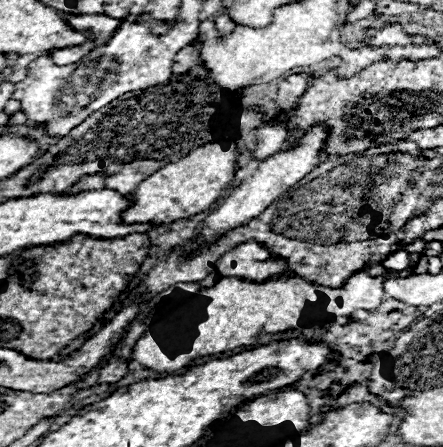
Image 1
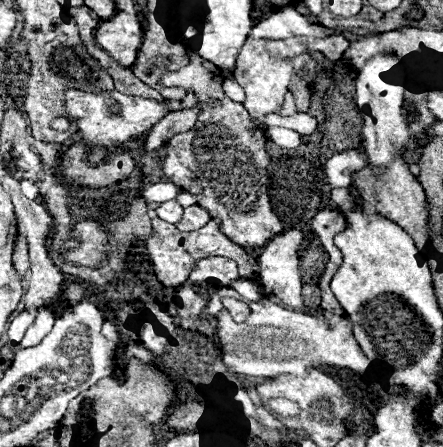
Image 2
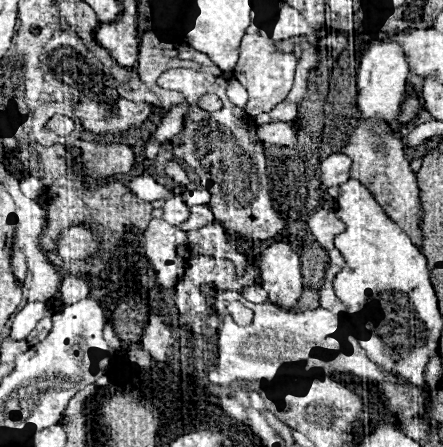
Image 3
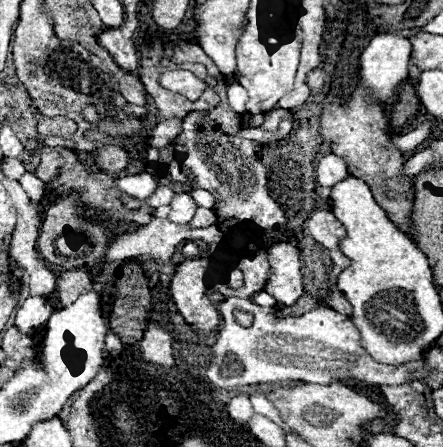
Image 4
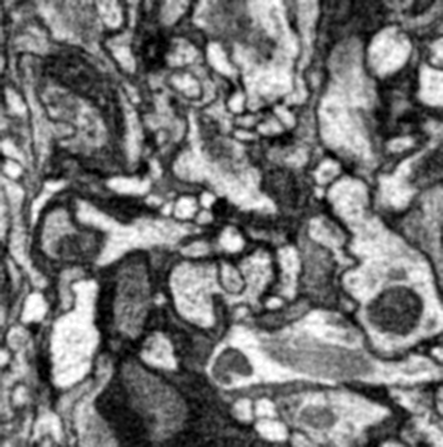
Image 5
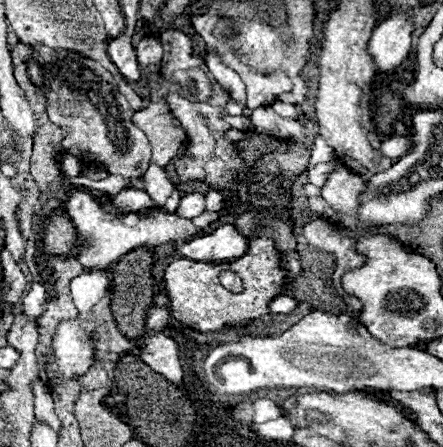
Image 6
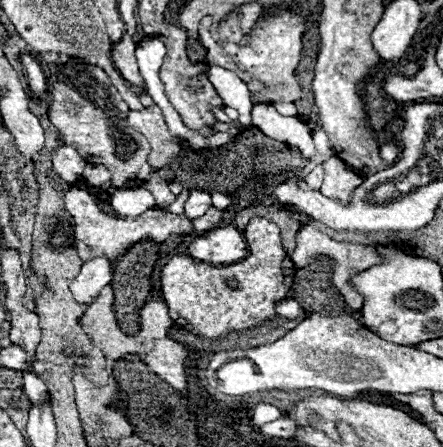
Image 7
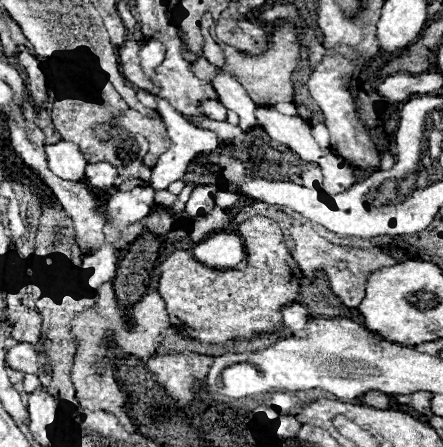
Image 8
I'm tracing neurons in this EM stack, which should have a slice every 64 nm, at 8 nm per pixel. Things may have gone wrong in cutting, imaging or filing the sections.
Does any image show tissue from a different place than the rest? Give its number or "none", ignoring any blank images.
1

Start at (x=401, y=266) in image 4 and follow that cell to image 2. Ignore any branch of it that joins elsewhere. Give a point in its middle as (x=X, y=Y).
(x=386, y=288)

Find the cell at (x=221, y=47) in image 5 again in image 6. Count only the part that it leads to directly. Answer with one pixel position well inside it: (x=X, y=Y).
(x=227, y=77)

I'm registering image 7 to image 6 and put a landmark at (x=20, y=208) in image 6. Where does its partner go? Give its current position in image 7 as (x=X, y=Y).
(x=20, y=208)

